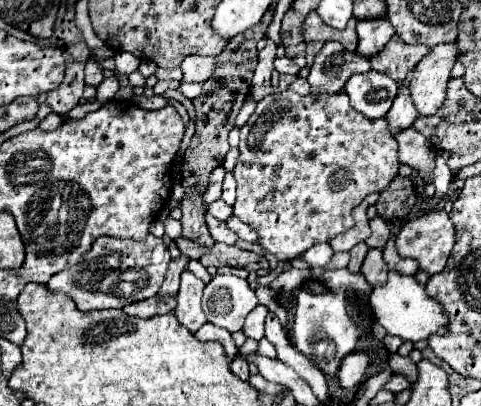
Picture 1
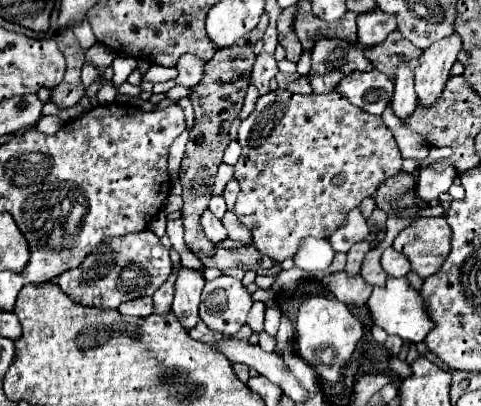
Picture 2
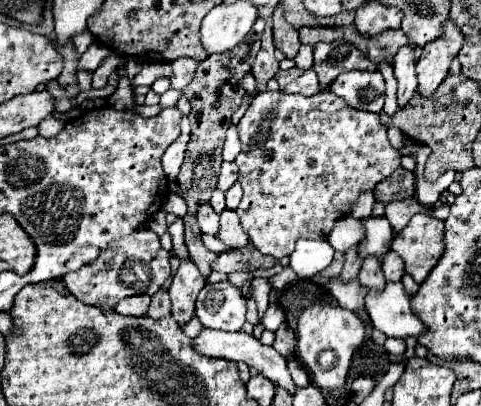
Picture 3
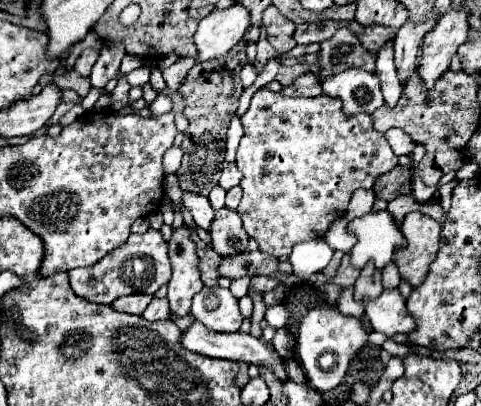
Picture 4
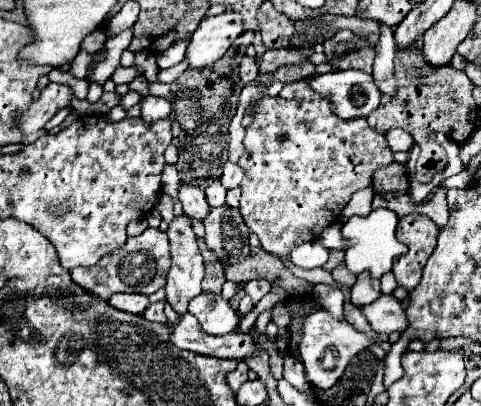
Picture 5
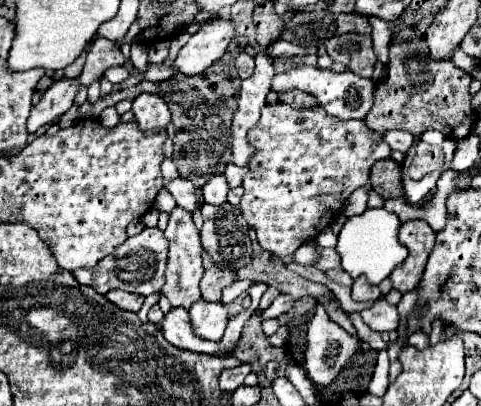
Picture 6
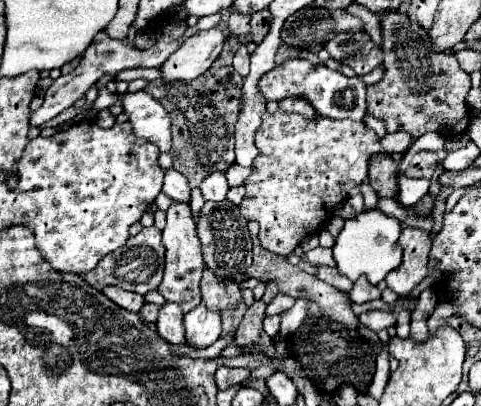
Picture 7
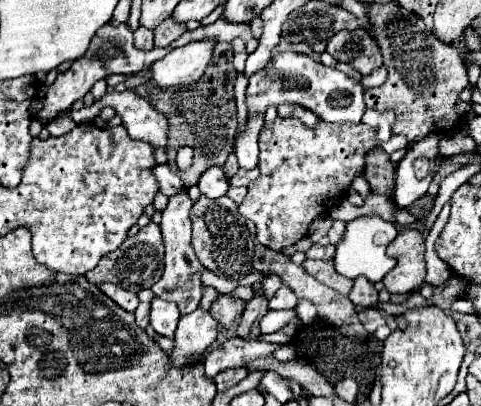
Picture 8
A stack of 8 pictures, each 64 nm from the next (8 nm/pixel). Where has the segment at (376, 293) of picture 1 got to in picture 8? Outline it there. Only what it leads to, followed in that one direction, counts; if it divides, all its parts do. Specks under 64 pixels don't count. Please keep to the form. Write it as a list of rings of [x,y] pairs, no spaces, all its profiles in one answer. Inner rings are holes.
[[[370,308],[370,310],[360,312],[360,320],[362,320],[362,324],[364,324],[364,328],[366,328],[369,334],[374,334],[377,328],[382,325],[386,325],[384,316],[382,316],[376,308]]]

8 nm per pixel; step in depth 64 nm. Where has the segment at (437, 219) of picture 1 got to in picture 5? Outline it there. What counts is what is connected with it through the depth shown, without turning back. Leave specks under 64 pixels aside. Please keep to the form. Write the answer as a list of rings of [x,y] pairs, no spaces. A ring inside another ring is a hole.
[[[406,214],[404,218],[400,218],[398,238],[408,246],[408,252],[396,258],[392,272],[396,276],[396,282],[408,292],[418,286],[426,260],[436,248],[438,232],[440,228],[428,216]]]

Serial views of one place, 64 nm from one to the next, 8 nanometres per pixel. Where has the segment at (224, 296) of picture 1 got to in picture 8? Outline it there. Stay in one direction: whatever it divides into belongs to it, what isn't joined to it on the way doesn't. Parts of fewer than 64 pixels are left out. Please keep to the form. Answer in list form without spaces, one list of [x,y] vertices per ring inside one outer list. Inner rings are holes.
[[[198,308],[180,318],[176,338],[174,338],[174,352],[168,354],[174,366],[188,366],[196,364],[192,360],[194,354],[204,354],[218,336],[218,322],[212,318],[210,312]]]

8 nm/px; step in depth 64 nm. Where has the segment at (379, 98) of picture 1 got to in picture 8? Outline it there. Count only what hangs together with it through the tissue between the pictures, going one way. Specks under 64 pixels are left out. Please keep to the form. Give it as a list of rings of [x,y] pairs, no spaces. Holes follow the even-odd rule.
[[[282,52],[276,58],[272,58],[272,64],[264,72],[256,72],[250,78],[250,84],[246,90],[246,104],[250,114],[266,112],[270,104],[278,106],[284,102],[302,104],[304,108],[312,110],[318,118],[326,122],[358,124],[362,120],[362,114],[366,112],[364,88],[360,82],[356,82],[354,78],[346,76],[336,68],[326,66],[326,72],[324,72],[324,64],[314,62],[310,56],[294,54],[294,52]]]

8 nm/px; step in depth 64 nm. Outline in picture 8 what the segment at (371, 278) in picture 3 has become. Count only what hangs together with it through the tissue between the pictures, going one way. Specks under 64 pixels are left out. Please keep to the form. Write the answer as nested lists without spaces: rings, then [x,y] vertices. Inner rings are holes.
[[[360,276],[354,280],[354,288],[350,290],[350,300],[360,306],[372,306],[378,302],[378,290],[372,282],[368,282],[366,276]]]

